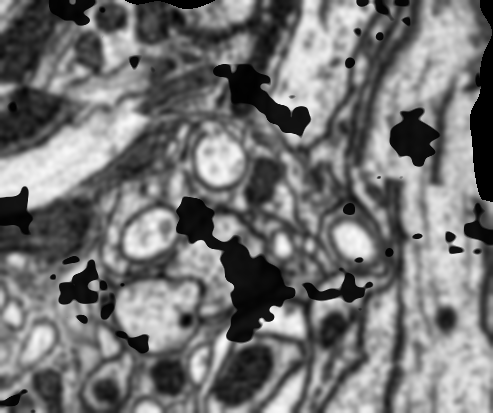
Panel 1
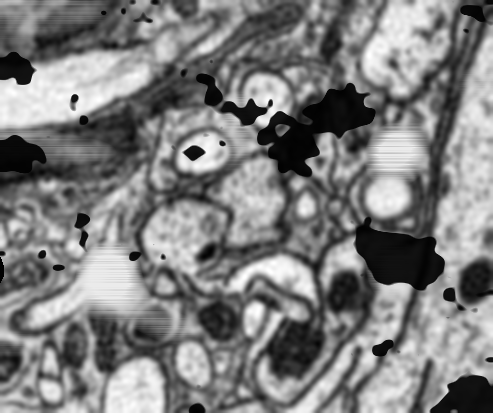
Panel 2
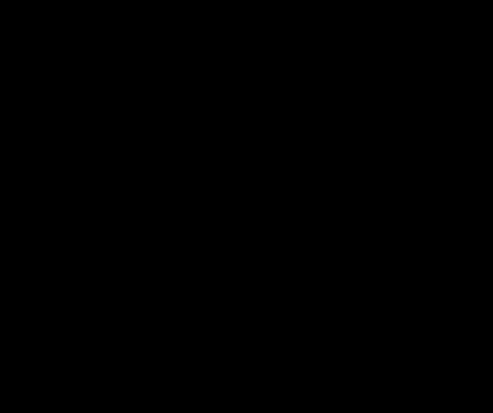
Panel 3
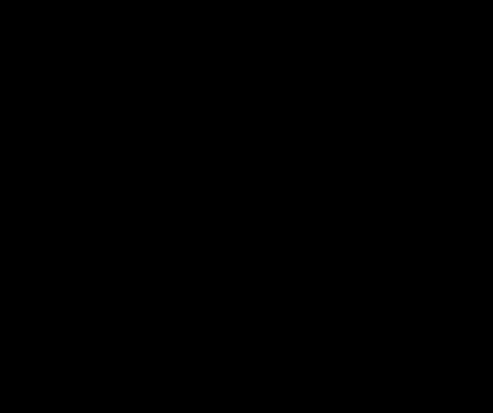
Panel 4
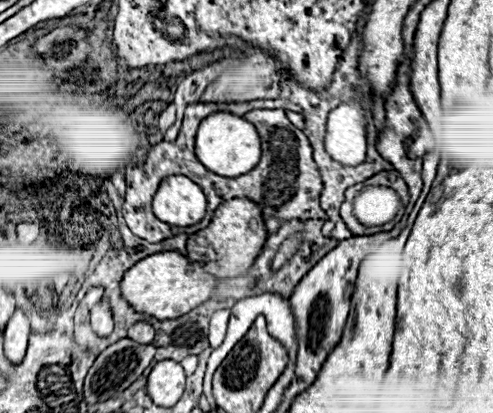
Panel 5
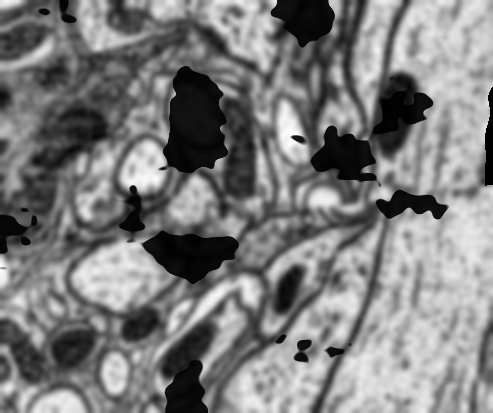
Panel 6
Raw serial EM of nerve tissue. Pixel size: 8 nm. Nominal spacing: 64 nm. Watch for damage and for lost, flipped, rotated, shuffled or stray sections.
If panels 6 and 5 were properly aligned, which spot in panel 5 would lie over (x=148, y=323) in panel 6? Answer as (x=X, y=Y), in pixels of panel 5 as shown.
(x=193, y=330)

